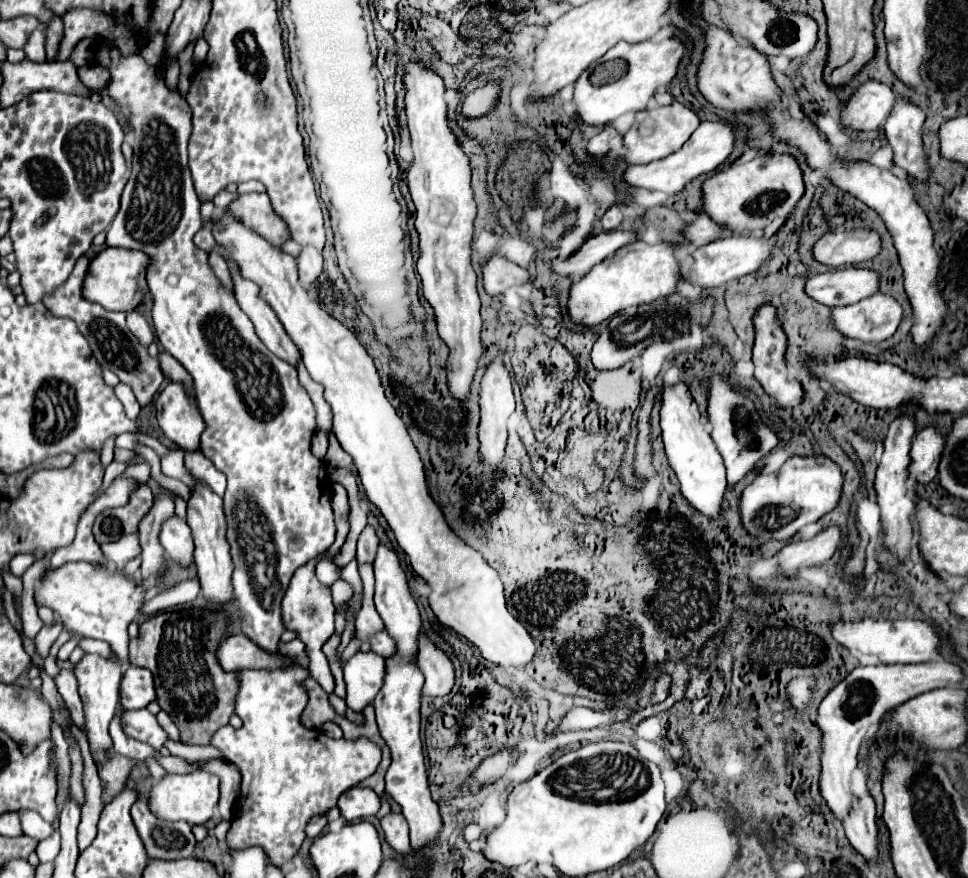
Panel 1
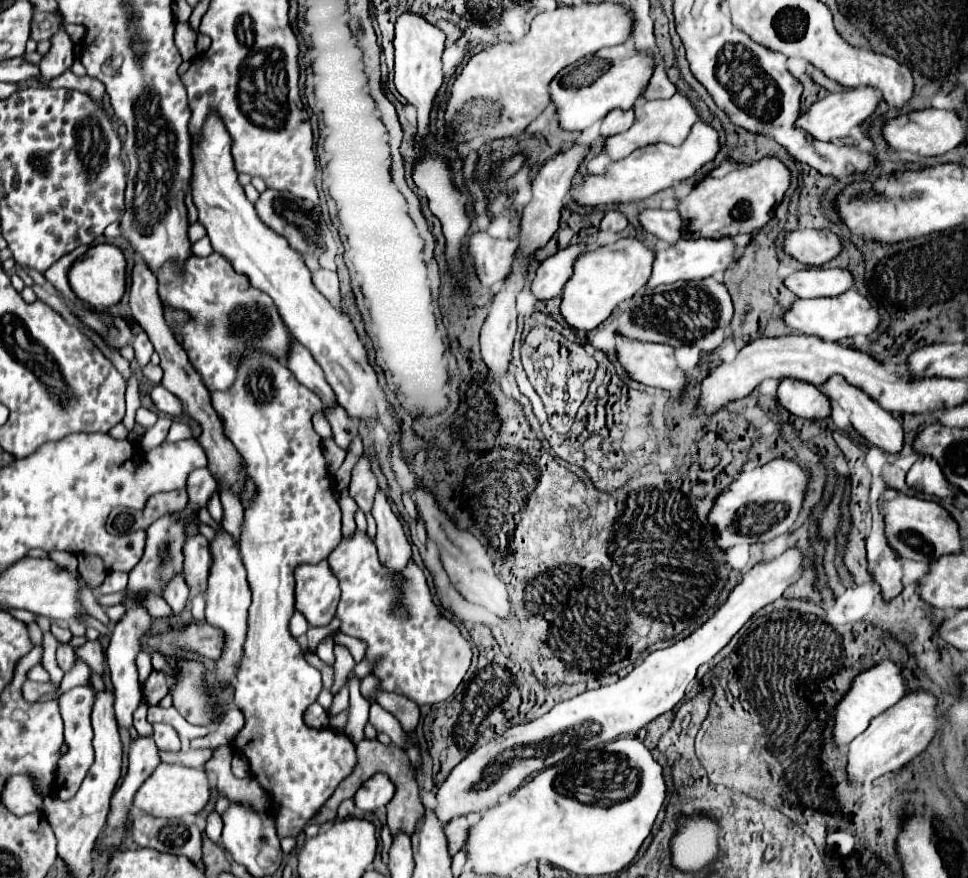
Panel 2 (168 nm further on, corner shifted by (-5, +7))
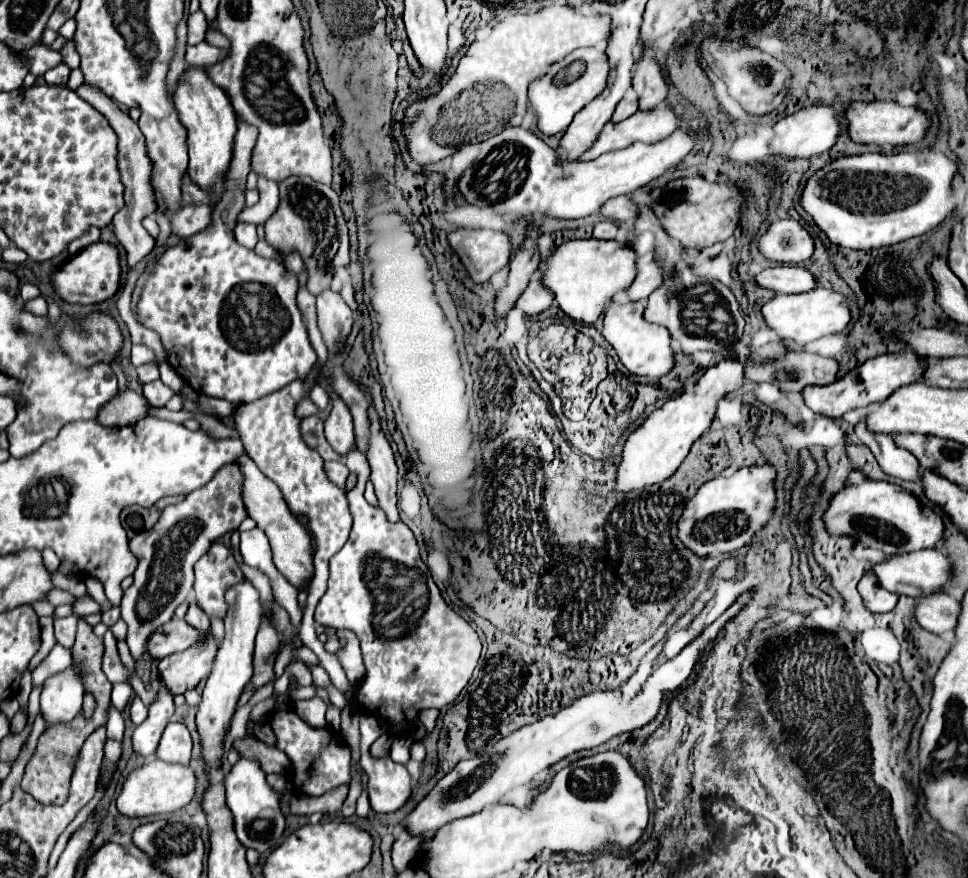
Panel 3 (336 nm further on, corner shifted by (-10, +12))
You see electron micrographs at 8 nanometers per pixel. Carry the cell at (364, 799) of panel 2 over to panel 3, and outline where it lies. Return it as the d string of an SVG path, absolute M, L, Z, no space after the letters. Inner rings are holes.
M362 752L360 766L368 774L368 798L374 812L394 812L410 796L410 774L392 758L374 758Z

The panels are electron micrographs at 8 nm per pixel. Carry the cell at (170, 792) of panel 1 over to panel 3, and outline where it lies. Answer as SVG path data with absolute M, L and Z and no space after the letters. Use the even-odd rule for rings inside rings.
M150 760L142 768L136 768L124 782L124 788L116 800L116 806L126 816L154 816L170 814L192 802L196 794L196 774L190 766L166 764L164 760Z

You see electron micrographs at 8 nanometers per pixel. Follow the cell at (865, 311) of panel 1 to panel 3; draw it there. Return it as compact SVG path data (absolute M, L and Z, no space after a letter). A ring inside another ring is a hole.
M816 288L804 294L780 294L762 306L762 316L778 336L798 346L806 346L808 342L818 340L826 334L844 332L852 322L848 298L832 288Z

